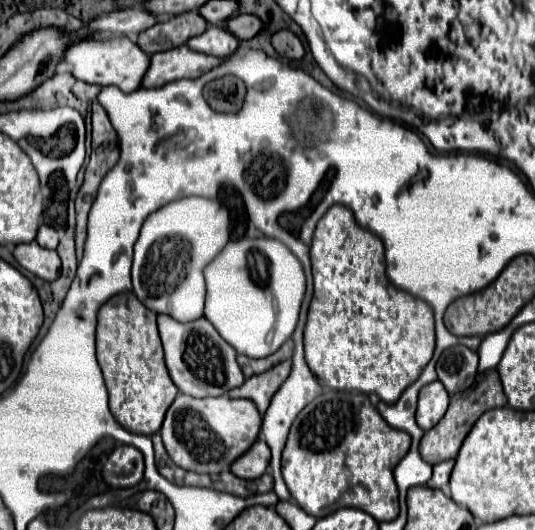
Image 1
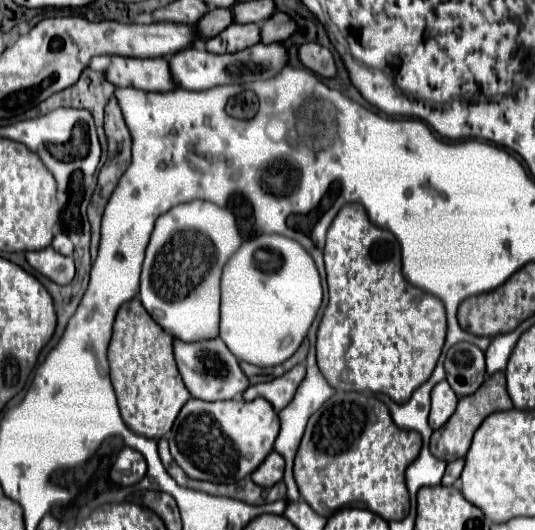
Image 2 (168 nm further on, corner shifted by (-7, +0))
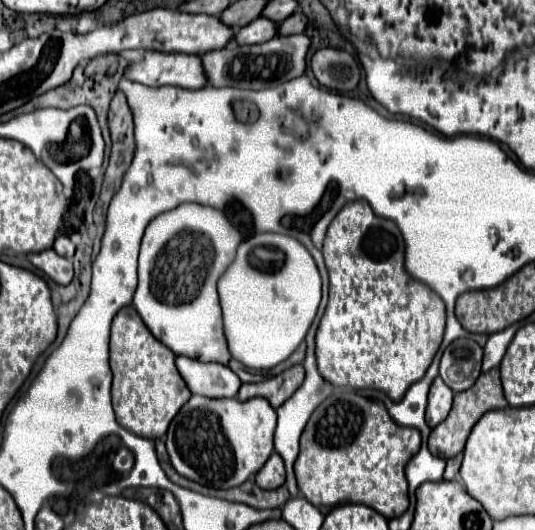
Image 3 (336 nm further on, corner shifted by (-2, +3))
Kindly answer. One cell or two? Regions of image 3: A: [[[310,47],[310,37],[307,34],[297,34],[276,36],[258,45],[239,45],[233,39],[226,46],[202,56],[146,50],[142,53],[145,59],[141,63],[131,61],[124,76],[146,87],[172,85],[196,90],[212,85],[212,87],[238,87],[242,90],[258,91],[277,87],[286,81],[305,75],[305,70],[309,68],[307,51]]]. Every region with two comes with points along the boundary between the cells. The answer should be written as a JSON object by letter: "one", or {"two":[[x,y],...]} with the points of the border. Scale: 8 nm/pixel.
{"A":{"two":[[200,56],[199,61],[208,84]]}}

